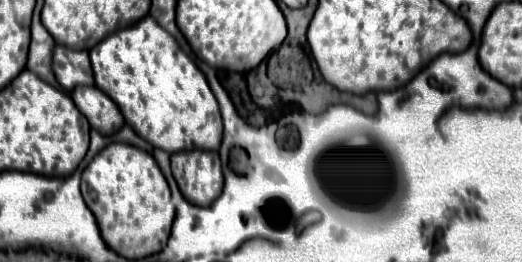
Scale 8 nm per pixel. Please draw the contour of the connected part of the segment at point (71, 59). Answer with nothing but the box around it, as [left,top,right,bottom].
[52,46,94,90]

